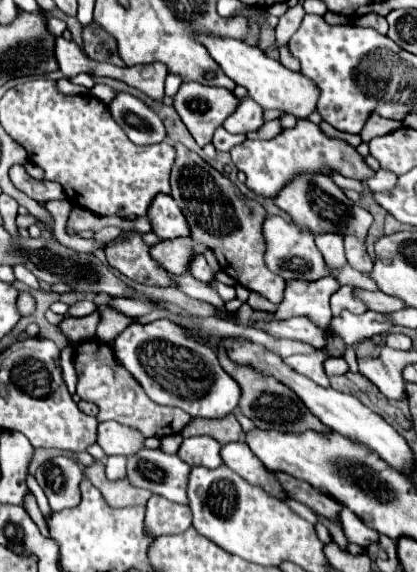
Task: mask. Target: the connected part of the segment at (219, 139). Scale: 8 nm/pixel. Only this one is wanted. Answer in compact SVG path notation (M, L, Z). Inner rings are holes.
M218 127L214 133L214 147L218 151L230 151L234 145L240 145L246 139L246 135L232 135L224 127Z

